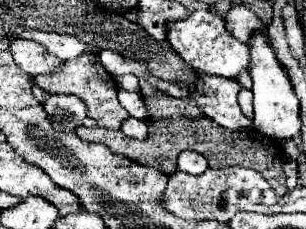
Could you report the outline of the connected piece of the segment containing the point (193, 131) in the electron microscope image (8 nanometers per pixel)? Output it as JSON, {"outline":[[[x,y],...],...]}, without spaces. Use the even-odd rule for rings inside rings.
{"outline":[[[145,78],[139,80],[141,86],[141,94],[145,98],[147,110],[149,110],[149,118],[145,120],[149,126],[149,138],[139,142],[133,140],[129,136],[125,136],[121,130],[107,130],[107,128],[85,128],[79,126],[77,134],[81,140],[85,142],[101,142],[105,146],[109,146],[109,150],[113,154],[121,154],[127,156],[129,160],[135,160],[143,166],[153,166],[157,170],[163,170],[165,174],[173,174],[177,170],[177,154],[183,150],[195,150],[199,154],[203,154],[209,162],[211,168],[225,168],[225,166],[243,166],[243,168],[253,168],[257,170],[277,194],[285,194],[287,186],[285,186],[285,172],[283,172],[283,148],[279,146],[279,142],[263,136],[263,134],[253,134],[253,130],[227,130],[219,124],[215,124],[213,120],[209,120],[199,104],[195,104],[195,100],[179,100],[179,98],[171,98],[165,92],[157,90],[155,86],[151,86]]]}

